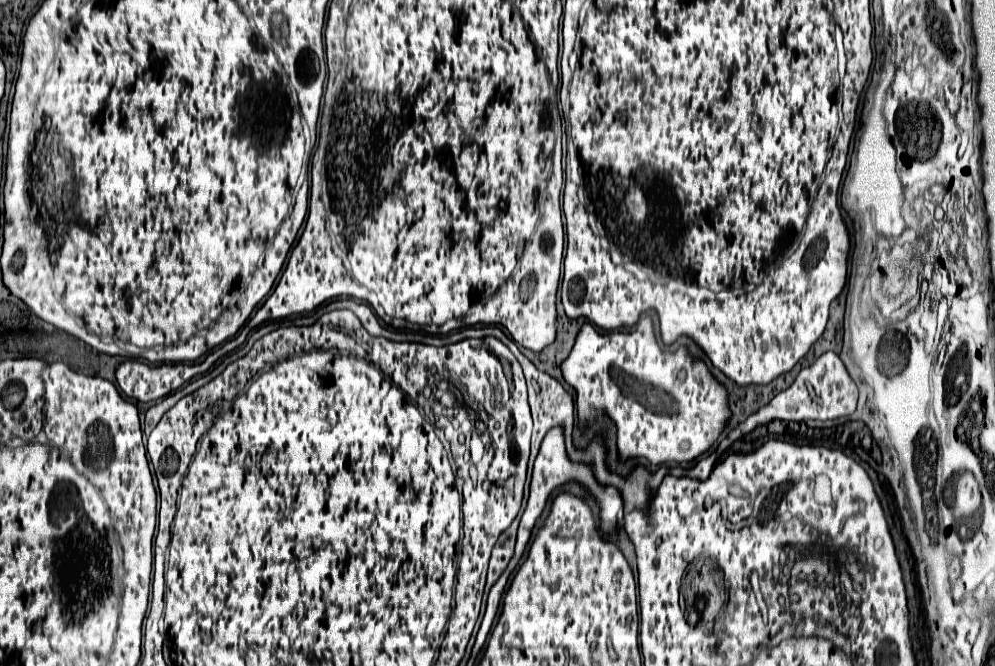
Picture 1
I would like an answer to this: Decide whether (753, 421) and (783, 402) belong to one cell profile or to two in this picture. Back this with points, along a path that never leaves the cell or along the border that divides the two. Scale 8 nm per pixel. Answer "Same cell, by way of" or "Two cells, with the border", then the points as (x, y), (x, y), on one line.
Same cell, by way of (768, 413)

